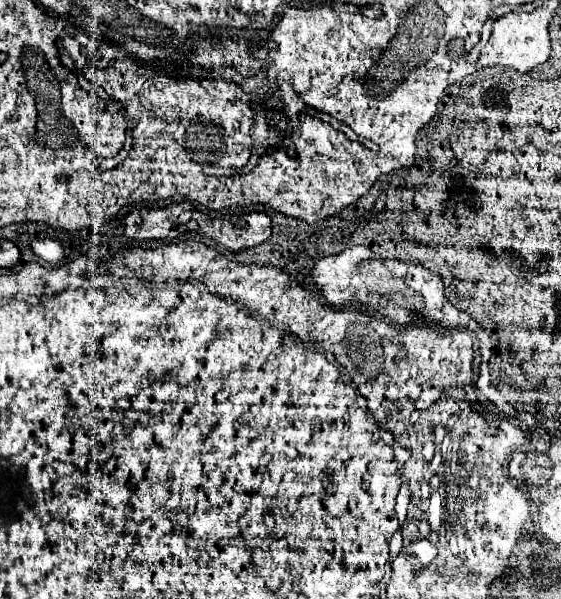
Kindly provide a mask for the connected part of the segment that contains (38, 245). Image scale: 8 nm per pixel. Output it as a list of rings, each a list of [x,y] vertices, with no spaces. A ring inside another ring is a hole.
[[[46,237],[46,239],[34,239],[34,241],[32,241],[32,249],[34,249],[34,253],[36,253],[38,257],[42,257],[44,261],[48,261],[48,263],[52,263],[52,265],[60,263],[60,261],[66,257],[64,247],[62,247],[58,241],[50,239],[50,237]]]

